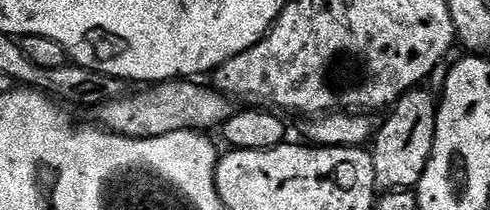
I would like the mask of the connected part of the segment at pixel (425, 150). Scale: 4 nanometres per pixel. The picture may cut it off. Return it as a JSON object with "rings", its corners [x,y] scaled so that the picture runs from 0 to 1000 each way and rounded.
{"rings":[[[853,410],[843,433],[827,443],[792,538],[796,552],[788,562],[786,595],[780,610],[776,595],[767,633],[757,719],[769,810],[769,871],[780,900],[849,900],[863,848],[867,800],[876,786],[876,762],[884,748],[896,476],[890,452],[882,457],[863,424],[865,414]]]}

